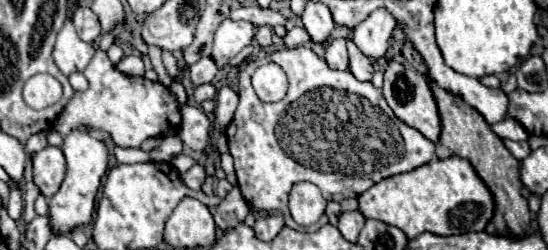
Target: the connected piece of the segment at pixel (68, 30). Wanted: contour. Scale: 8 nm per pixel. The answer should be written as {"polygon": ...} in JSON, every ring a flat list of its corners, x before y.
{"polygon":[[66,20,64,28,58,32,54,46,54,62,62,74,72,74,84,70,94,56,92,44,78,38,72,20]]}

